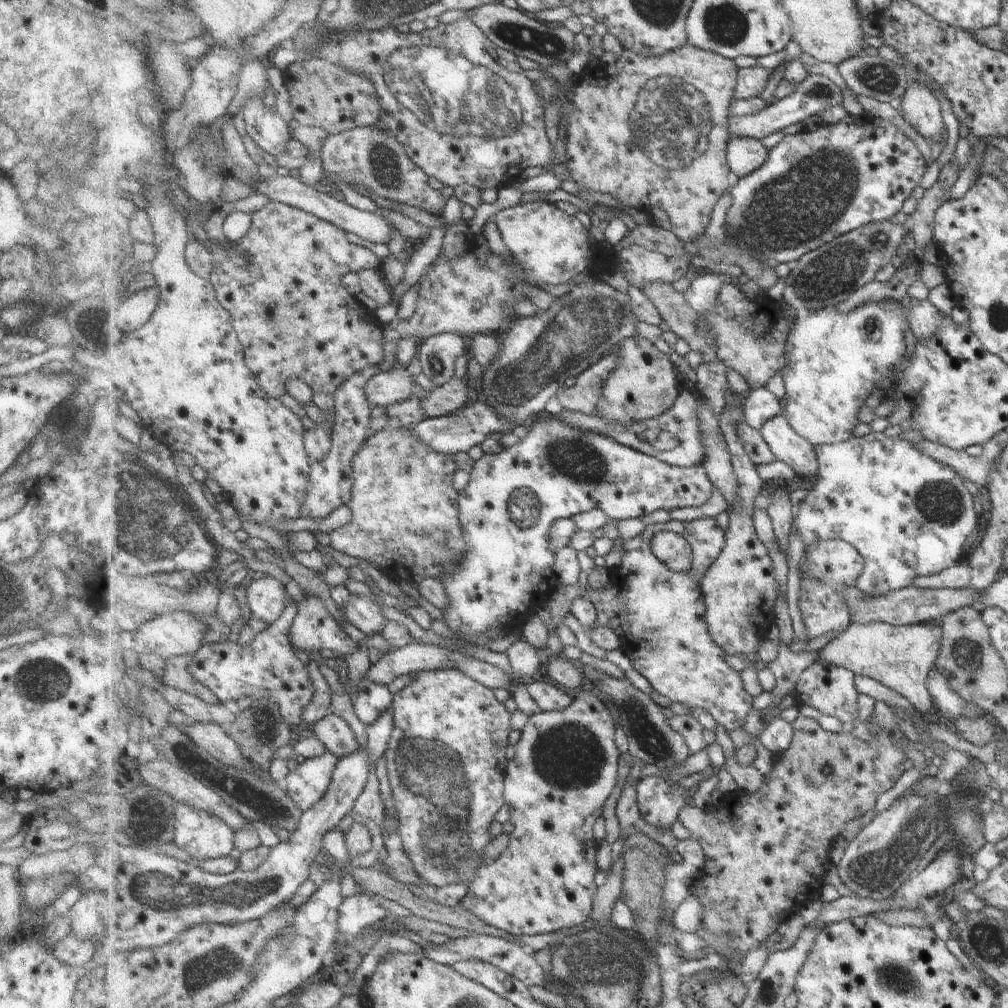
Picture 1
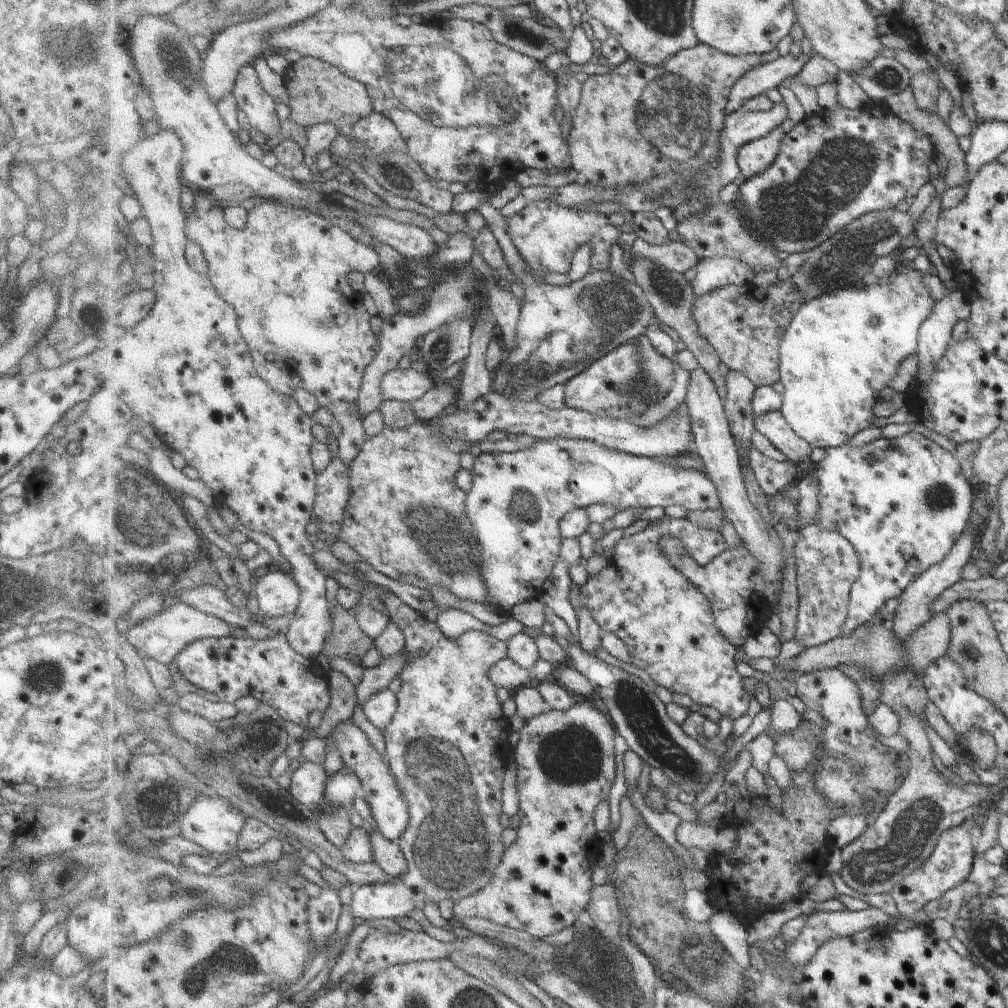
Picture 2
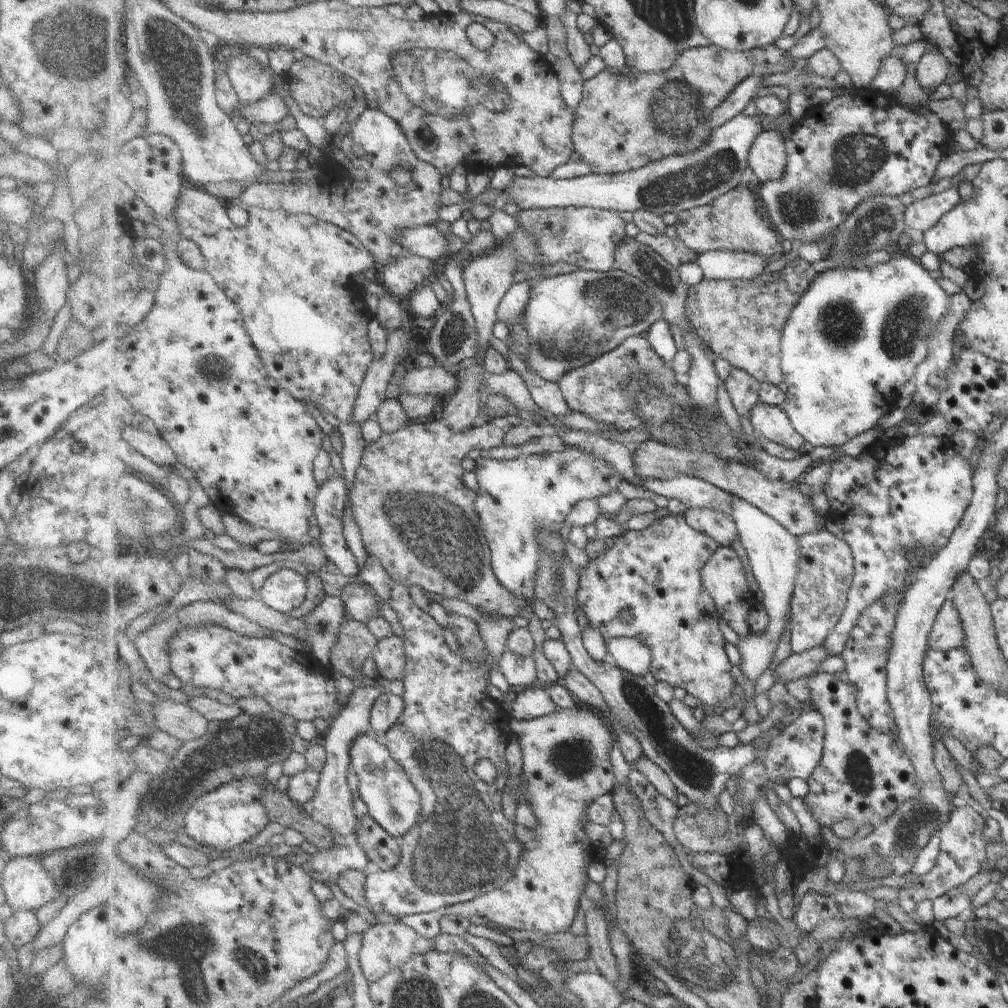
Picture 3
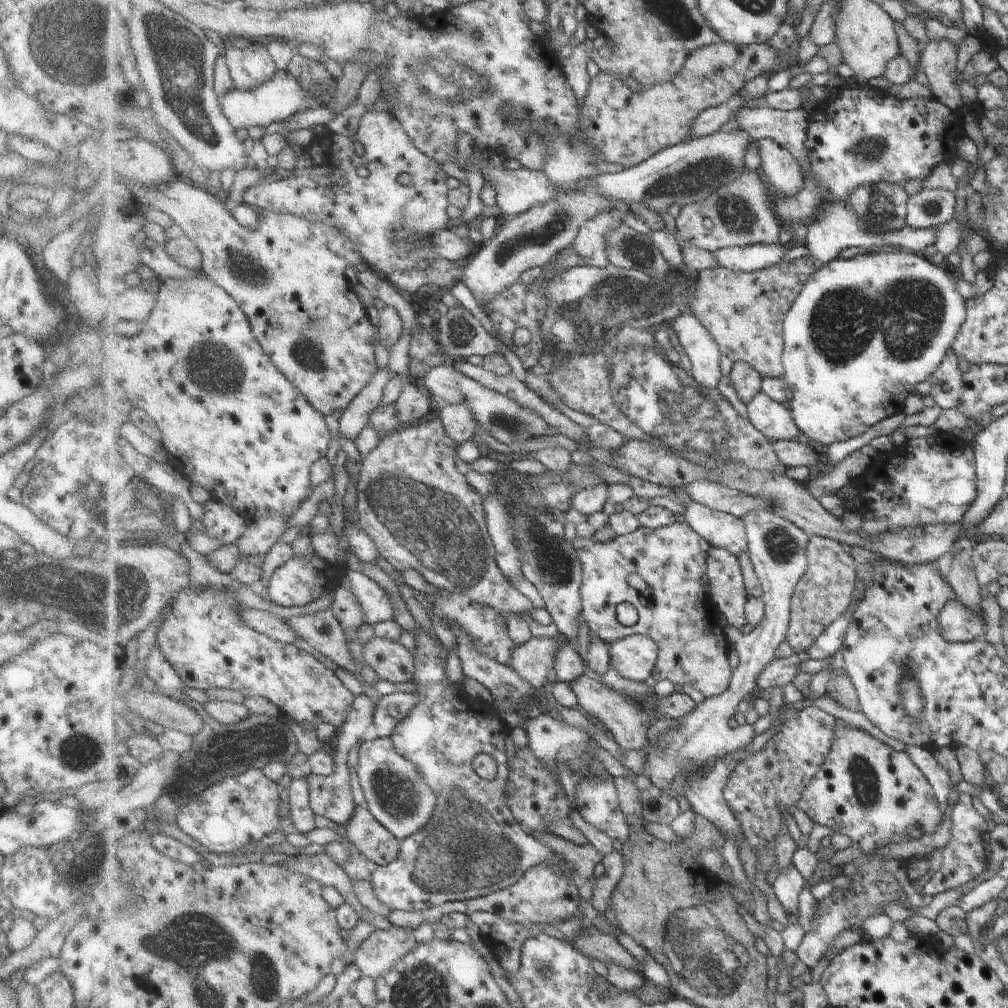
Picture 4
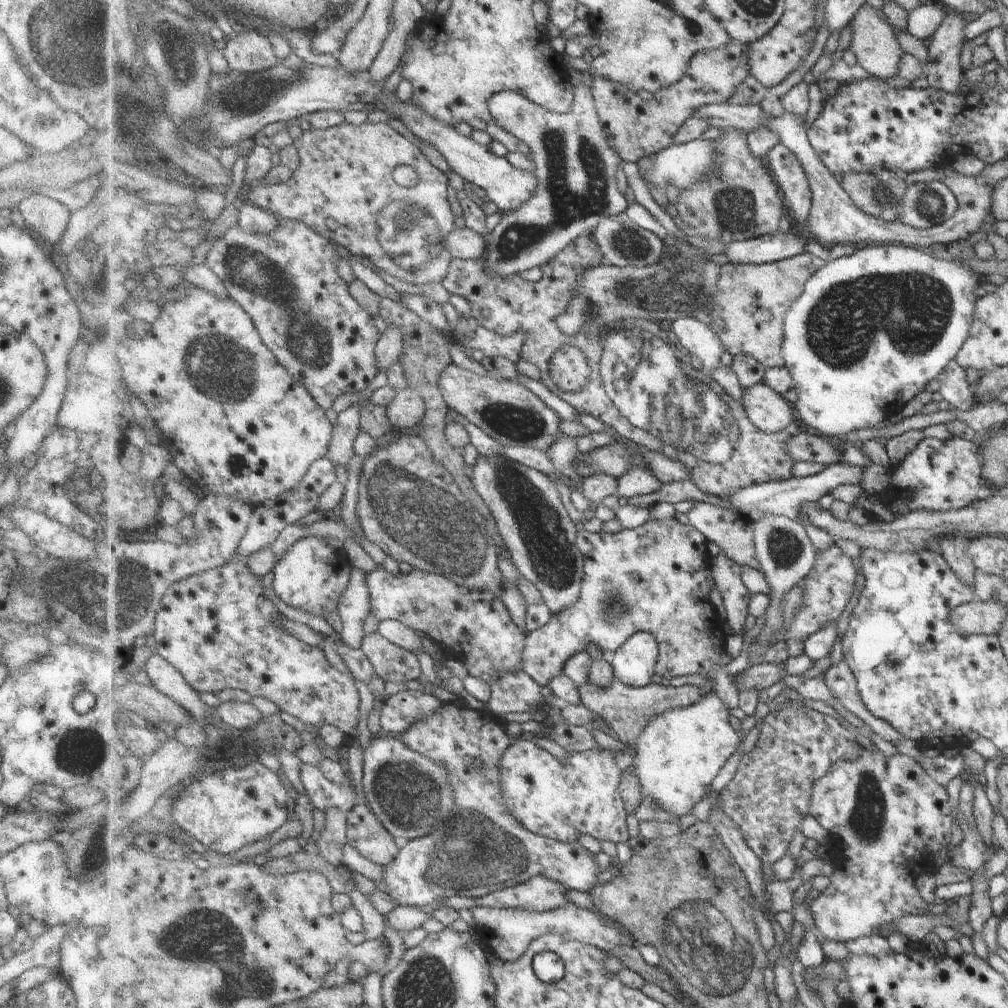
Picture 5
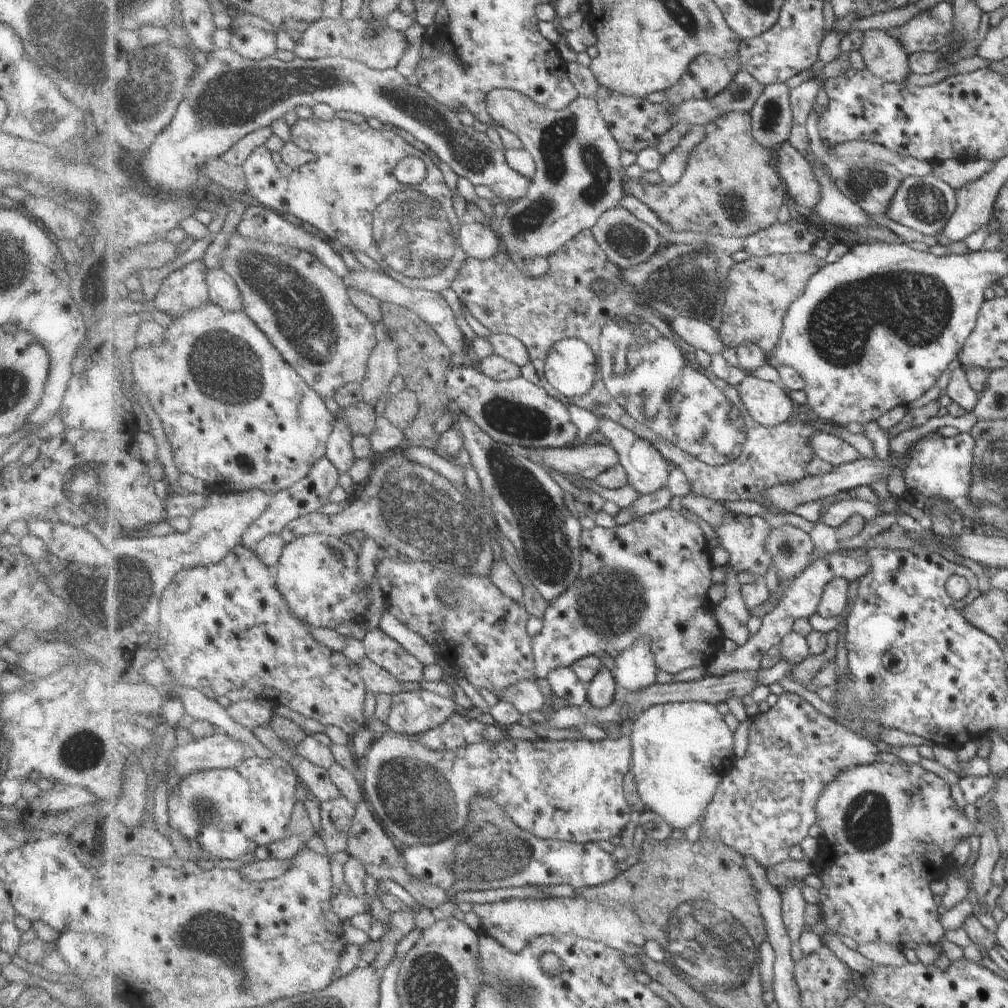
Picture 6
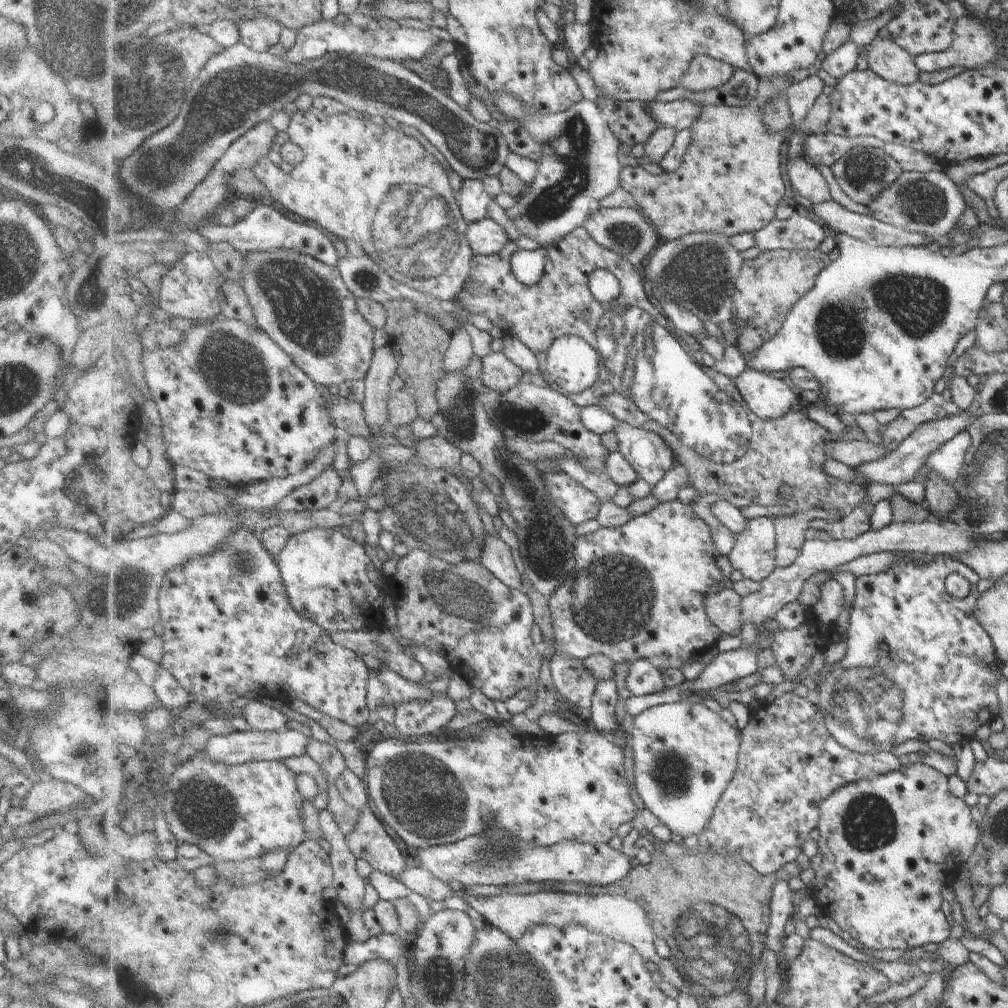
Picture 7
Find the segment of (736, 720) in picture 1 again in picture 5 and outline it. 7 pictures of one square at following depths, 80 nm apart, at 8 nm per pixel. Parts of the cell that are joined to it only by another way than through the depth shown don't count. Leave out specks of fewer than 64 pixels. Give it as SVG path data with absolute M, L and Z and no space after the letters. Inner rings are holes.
M675 517L658 521L648 520L637 528L622 528L619 532L615 533L609 533L607 531L595 533L593 531L588 531L583 527L579 527L574 543L579 547L579 550L584 556L584 575L581 583L580 597L573 606L561 609L561 612L555 613L554 615L551 614L551 618L548 620L547 624L543 625L536 631L529 632L526 647L524 648L524 671L542 687L549 687L551 679L564 672L564 668L568 664L568 660L572 659L577 653L587 650L587 646L589 646L589 644L597 645L601 651L607 655L610 655L616 650L619 650L619 648L623 647L633 635L637 633L651 633L658 640L660 650L658 663L656 664L656 672L659 676L670 679L677 678L677 676L709 674L707 681L713 680L711 688L716 690L716 694L718 694L723 700L730 701L732 706L738 707L738 688L734 686L733 676L731 674L727 674L727 670L725 670L724 666L722 667L719 665L721 653L725 650L725 642L727 642L728 634L725 632L723 620L717 614L715 606L709 601L709 598L711 598L711 588L713 588L715 580L712 575L712 556L709 555L707 542L708 538L696 526L691 524L681 524L681 522L676 520ZM635 574L638 576L636 581L633 580L633 576L635 576Z

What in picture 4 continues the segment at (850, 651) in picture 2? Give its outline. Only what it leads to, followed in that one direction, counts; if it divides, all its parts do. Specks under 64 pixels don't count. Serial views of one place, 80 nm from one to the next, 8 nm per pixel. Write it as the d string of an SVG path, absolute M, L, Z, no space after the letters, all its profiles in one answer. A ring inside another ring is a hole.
M951 600L944 604L938 623L944 639L949 642L969 642L981 638L986 631L985 618L962 604ZM807 651L793 653L786 659L773 659L764 669L760 672L756 686L759 689L773 689L779 686L788 691L790 682L795 680L799 664L805 660L811 659Z

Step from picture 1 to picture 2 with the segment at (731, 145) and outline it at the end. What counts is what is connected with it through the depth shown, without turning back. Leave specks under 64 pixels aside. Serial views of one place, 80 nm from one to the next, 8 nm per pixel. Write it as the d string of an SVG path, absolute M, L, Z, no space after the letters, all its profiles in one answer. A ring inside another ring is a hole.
M779 125L763 138L743 145L738 155L742 175L748 180L763 174L775 162L786 136Z

